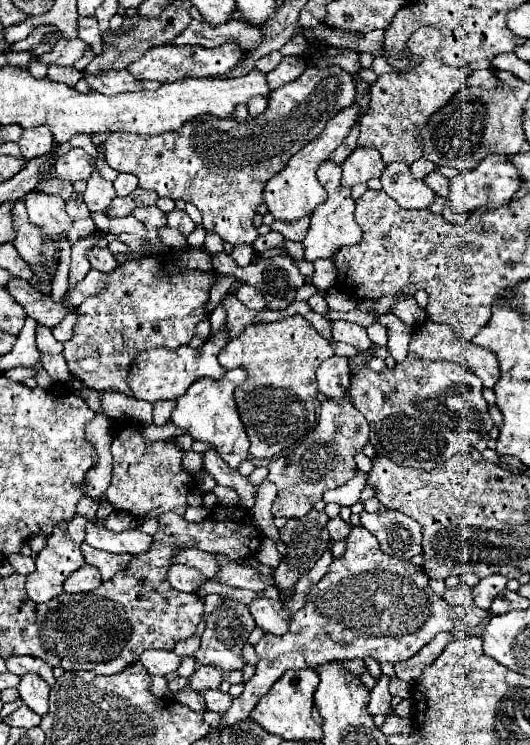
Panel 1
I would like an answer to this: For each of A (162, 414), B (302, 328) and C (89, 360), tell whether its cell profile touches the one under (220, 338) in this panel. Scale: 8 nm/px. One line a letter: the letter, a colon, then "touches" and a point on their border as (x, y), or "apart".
A: touches (163, 400)
B: touches (218, 356)
C: touches (145, 351)

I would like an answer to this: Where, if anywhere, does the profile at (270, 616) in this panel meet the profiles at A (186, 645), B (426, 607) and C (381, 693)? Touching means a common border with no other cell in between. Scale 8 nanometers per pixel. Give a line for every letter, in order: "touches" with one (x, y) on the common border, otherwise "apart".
A: apart
B: touches (283, 633)
C: apart

